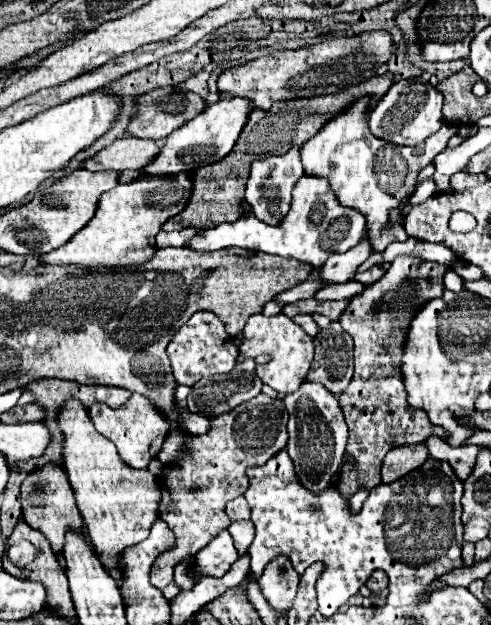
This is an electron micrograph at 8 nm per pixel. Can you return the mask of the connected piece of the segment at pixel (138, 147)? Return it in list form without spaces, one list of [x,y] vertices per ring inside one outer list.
[[[120,138],[112,146],[100,150],[92,158],[82,162],[82,168],[90,172],[98,170],[138,170],[146,166],[156,154],[160,152],[160,144],[154,140],[140,140],[140,138]]]

